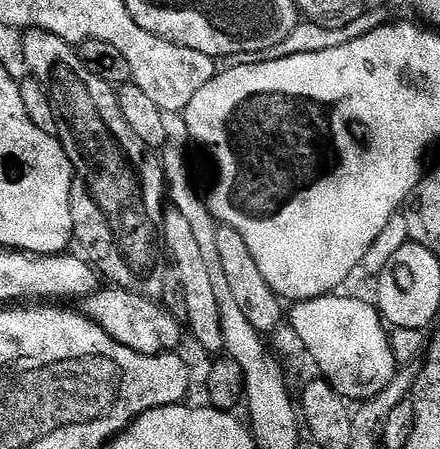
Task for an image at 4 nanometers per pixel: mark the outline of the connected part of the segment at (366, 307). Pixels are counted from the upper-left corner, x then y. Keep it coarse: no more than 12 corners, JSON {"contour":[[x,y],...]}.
{"contour":[[328,295],[289,325],[322,376],[362,403],[397,372],[376,306]]}

